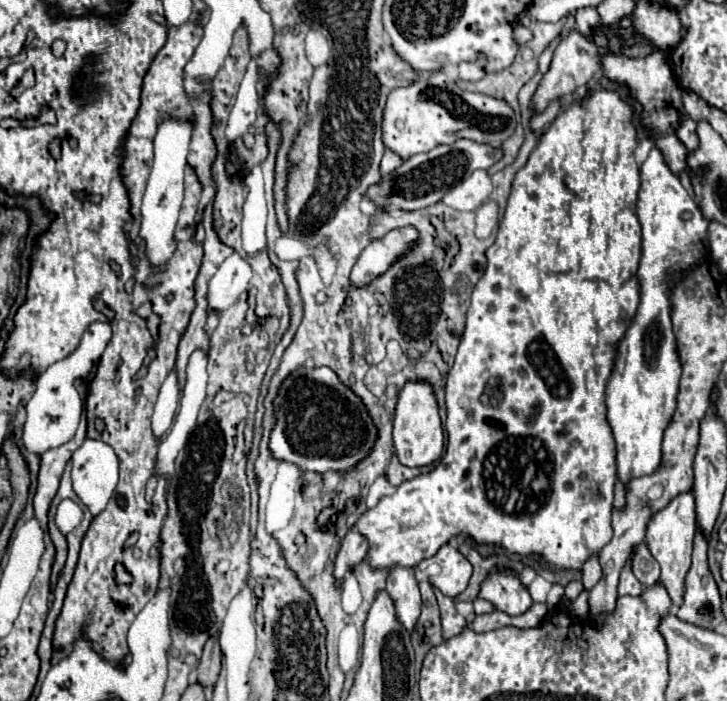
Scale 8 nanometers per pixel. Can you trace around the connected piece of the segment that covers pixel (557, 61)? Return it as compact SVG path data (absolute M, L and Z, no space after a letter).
M570 32L564 40L560 40L560 44L554 50L554 58L552 58L550 70L544 74L540 86L538 86L538 90L534 94L534 100L532 100L534 112L542 112L548 106L548 102L558 98L560 94L584 88L592 76L596 76L600 72L602 75L601 65L598 64L598 54L600 52L602 50L596 48L590 40L582 38L580 32Z

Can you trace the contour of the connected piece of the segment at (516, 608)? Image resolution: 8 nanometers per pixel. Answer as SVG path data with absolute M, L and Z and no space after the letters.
M492 570L492 574L484 580L480 598L492 602L496 610L510 616L520 616L534 604L528 590L520 584L520 578L500 570Z

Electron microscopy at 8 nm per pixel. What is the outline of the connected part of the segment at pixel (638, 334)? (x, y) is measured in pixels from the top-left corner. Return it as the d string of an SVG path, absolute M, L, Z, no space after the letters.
M656 148L650 152L640 172L642 184L636 206L642 224L642 260L638 270L640 306L618 346L618 358L606 384L608 424L616 442L618 480L624 486L628 486L632 478L654 474L654 470L662 466L662 436L676 410L682 370L670 322L668 290L670 284L680 278L680 272L690 270L708 252L706 218L688 190L680 184L680 178L668 170Z

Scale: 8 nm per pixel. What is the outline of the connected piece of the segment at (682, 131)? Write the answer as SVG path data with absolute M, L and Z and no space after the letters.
M684 118L684 122L682 122L682 126L678 128L678 138L684 142L684 146L688 148L688 150L696 150L698 148L698 136L696 136L696 122L692 120L692 118Z

